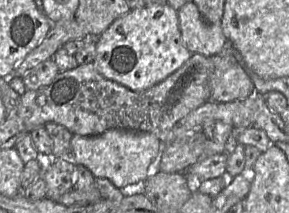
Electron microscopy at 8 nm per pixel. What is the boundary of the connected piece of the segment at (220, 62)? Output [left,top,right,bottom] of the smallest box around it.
[209,40,256,102]

